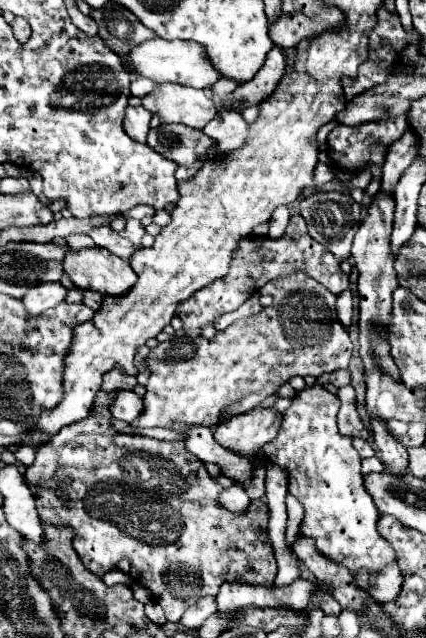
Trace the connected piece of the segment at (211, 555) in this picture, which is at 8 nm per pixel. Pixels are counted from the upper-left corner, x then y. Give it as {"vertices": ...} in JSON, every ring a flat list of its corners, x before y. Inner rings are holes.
{"vertices":[[99,390,97,392,97,398,95,398,95,408,93,412,81,420,81,422,75,422,75,424,69,424,65,428,61,428,61,432,57,432,45,446,37,448,37,458,35,458,35,464,27,468,27,480,31,484,35,484,39,488,39,494,35,498,35,504,37,504,37,512,41,516,43,522,49,522,49,524,55,524,55,526,71,526,75,530,75,538,73,538,73,546,77,550,77,554,81,556,85,568,93,574,99,574,103,576,105,572,113,570,115,564,121,560,121,558,129,558,131,562,131,578,139,584,143,584,151,594,153,598,157,598,157,604,163,606,165,610,165,618,169,622,179,622,183,612,193,606,199,598,203,596,215,596,219,592,219,586,223,582,247,582,247,584,261,584,261,586,273,586,273,580,277,576,277,560,273,556,273,550,271,546,263,544,259,540,259,528,267,528,267,510,265,510,265,504,263,502,253,502,251,504,251,510,247,514,231,514,227,510,223,510,219,504,217,504,217,496,219,492,223,490,223,486,219,486,211,476,209,472,205,470,205,464,199,460,199,458,193,458,193,454,189,454,189,450,185,450,185,446,181,446,181,442,165,442,165,440,158,440,154,438,141,438,141,436,132,436,130,434,118,432,113,430,111,426,111,412,109,412,109,404,111,404,111,392,107,390],[57,476,71,476,73,482,71,484,59,484,55,478],[61,486,69,496,71,496,71,502,69,506,65,506,57,496,55,496,55,488],[165,594,171,594,171,600,161,600]]}

